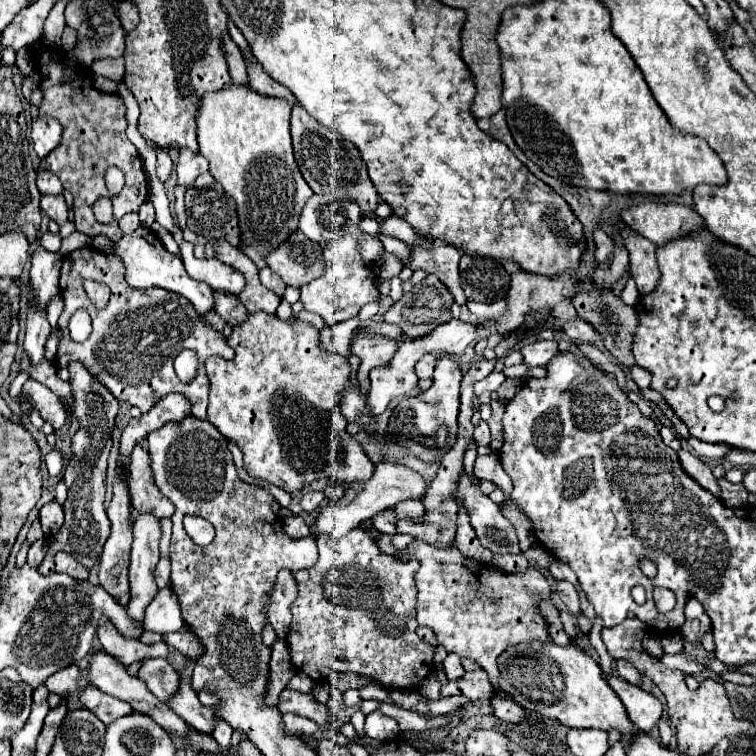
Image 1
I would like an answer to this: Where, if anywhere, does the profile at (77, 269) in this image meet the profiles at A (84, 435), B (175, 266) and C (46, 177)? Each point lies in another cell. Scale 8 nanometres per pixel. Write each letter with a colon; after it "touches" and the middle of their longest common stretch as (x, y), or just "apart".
A: touches (95, 378)
B: touches (152, 286)
C: apart

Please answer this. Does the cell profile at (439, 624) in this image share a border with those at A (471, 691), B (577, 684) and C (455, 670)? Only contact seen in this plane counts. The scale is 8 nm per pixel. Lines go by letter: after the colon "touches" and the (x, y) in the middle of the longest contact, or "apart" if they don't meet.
A: touches (487, 674)
B: touches (513, 645)
C: touches (455, 654)

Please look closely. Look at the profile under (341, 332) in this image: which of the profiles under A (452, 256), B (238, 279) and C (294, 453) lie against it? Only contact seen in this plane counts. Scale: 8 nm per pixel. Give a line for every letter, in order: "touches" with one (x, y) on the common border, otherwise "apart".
A: apart
B: apart
C: touches (328, 350)

